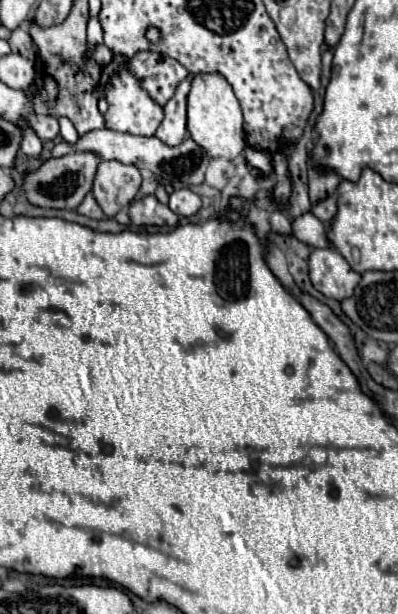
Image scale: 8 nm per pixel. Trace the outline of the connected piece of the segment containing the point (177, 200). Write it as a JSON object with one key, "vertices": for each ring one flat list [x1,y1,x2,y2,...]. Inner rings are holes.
{"vertices":[[177,189,169,199,169,209,179,215,191,217,201,209,201,197,191,189]]}

